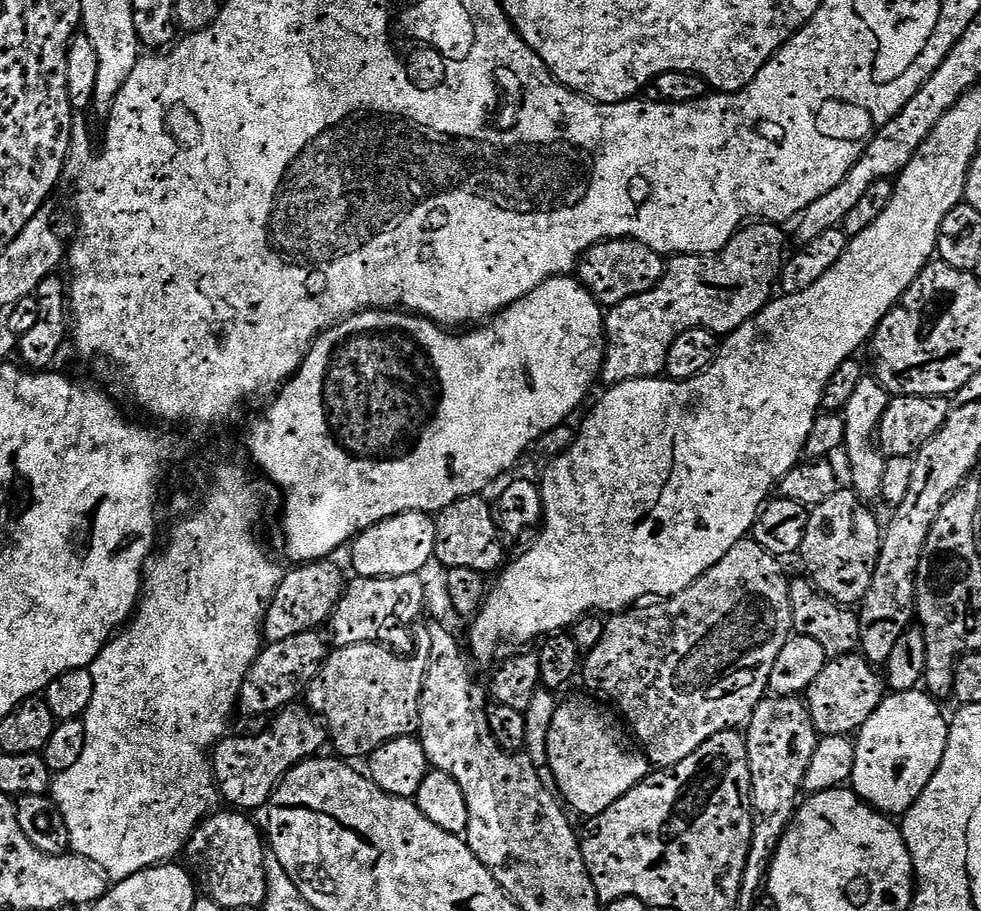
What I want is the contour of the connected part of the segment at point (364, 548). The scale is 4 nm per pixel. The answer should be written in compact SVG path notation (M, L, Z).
M403 512L386 518L351 541L352 568L357 577L382 578L383 576L415 576L423 573L428 559L436 554L434 534L436 521L426 512Z

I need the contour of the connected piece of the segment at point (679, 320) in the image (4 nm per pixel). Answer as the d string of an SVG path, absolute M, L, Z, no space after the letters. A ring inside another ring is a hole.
M752 222L736 232L721 252L712 256L673 255L667 261L664 277L655 286L611 305L604 322L606 343L602 380L605 380L605 385L620 384L623 380L633 380L638 376L661 375L665 371L664 363L670 346L674 338L682 334L682 330L705 328L723 338L759 314L768 305L768 301L773 299L772 284L774 288L786 256L784 240L776 228L779 227L772 222Z

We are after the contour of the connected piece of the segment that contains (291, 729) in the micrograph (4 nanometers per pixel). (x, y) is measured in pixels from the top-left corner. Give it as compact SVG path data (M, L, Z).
M284 710L273 720L276 721L257 736L248 736L245 740L224 738L219 741L220 765L216 768L215 783L218 785L219 795L221 792L232 803L229 805L233 809L263 809L285 773L293 765L305 759L304 728L300 725L299 718L292 713L292 710Z

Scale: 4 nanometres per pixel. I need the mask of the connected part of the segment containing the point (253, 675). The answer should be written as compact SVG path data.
M316 630L299 632L297 636L269 643L250 666L238 689L238 708L244 712L253 712L256 716L264 716L267 712L276 714L287 709L291 705L288 703L296 696L296 680L303 681L311 677L330 651L329 645L320 641L320 634Z

